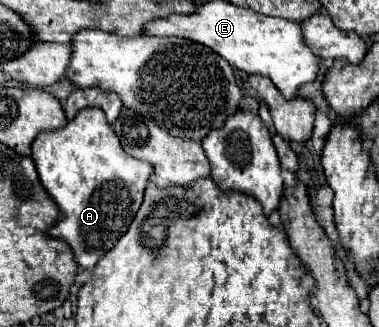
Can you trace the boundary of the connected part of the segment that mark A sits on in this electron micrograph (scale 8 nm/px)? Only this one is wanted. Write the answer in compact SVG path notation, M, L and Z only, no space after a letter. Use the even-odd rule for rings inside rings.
M85 107L61 129L39 133L31 149L39 179L63 213L63 219L57 221L49 233L71 245L79 267L93 269L115 245L119 235L127 231L141 207L143 191L153 171L151 165L123 151L105 113L97 107ZM119 193L127 193L129 199L121 201Z

